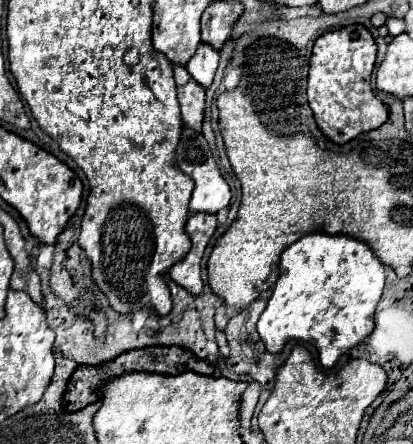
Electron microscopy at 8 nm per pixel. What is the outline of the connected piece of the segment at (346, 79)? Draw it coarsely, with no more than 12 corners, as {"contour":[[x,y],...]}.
{"contour":[[364,25],[316,39],[308,103],[342,145],[388,109],[370,87],[376,43]]}

